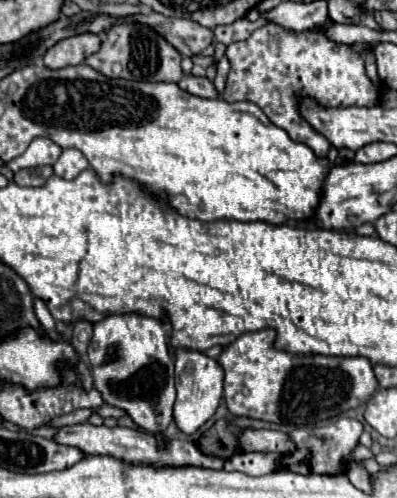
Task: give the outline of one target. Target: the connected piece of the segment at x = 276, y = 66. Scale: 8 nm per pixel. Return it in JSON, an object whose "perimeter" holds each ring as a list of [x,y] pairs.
{"perimeter":[[[328,18],[322,26],[318,26],[314,30],[294,32],[294,30],[284,30],[280,24],[270,22],[270,24],[254,30],[248,40],[230,44],[226,50],[226,56],[230,60],[230,72],[226,76],[226,88],[222,94],[226,98],[226,102],[248,100],[248,102],[258,104],[276,126],[286,130],[292,140],[304,142],[306,146],[310,146],[308,122],[298,112],[298,100],[302,96],[306,96],[306,94],[314,96],[318,102],[322,102],[326,106],[372,106],[372,104],[378,104],[380,90],[376,90],[374,82],[366,76],[362,54],[354,46],[338,44],[338,42],[332,42],[330,38],[326,38],[326,34],[322,30],[328,28],[330,24],[332,24],[332,20]]]}

